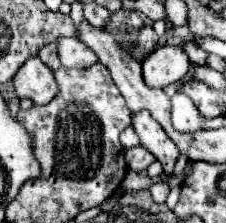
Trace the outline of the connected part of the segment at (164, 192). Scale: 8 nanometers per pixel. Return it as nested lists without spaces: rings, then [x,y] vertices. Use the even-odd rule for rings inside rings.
[[[166,182],[154,184],[154,186],[150,188],[150,194],[152,194],[154,202],[158,202],[158,204],[164,204],[164,202],[166,202],[166,196],[168,196],[168,192],[170,192],[170,188],[168,188],[168,184],[166,184]]]

